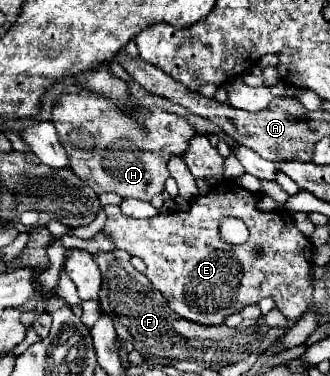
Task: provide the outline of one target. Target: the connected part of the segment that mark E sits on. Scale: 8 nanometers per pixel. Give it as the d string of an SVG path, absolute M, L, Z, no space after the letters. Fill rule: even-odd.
M220 182L218 186L210 188L208 194L198 196L190 202L186 212L168 212L158 214L146 220L132 220L126 218L118 206L106 206L106 224L102 228L108 234L116 248L126 250L130 256L138 256L146 262L146 278L154 284L156 290L168 300L170 308L192 322L214 326L222 324L226 316L240 312L248 304L256 304L258 300L270 296L276 302L276 308L284 312L290 322L296 322L312 302L312 242L296 228L294 220L288 214L278 212L264 212L258 208L256 194L240 188L236 182ZM234 216L246 222L250 230L250 238L244 244L226 244L220 238L220 224L224 218Z

